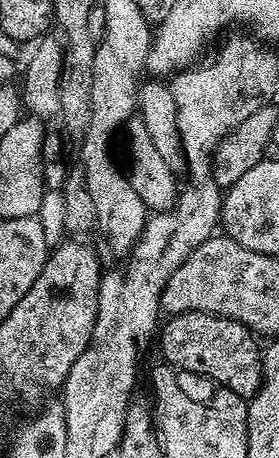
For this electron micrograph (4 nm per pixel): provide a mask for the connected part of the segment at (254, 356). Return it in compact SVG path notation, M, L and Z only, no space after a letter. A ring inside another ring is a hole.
M189 310L186 314L174 314L159 331L163 361L177 371L201 374L213 378L217 387L234 392L244 399L255 396L262 384L262 350L253 331L240 322L219 318L213 314L199 314Z

